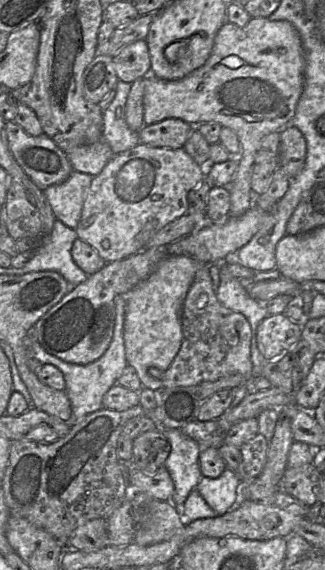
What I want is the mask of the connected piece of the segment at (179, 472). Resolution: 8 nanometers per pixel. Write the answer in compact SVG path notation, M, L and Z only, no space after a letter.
M162 428L162 432L171 445L171 451L165 461L165 467L174 483L174 493L170 502L181 508L203 477L199 456L205 448L180 429Z

